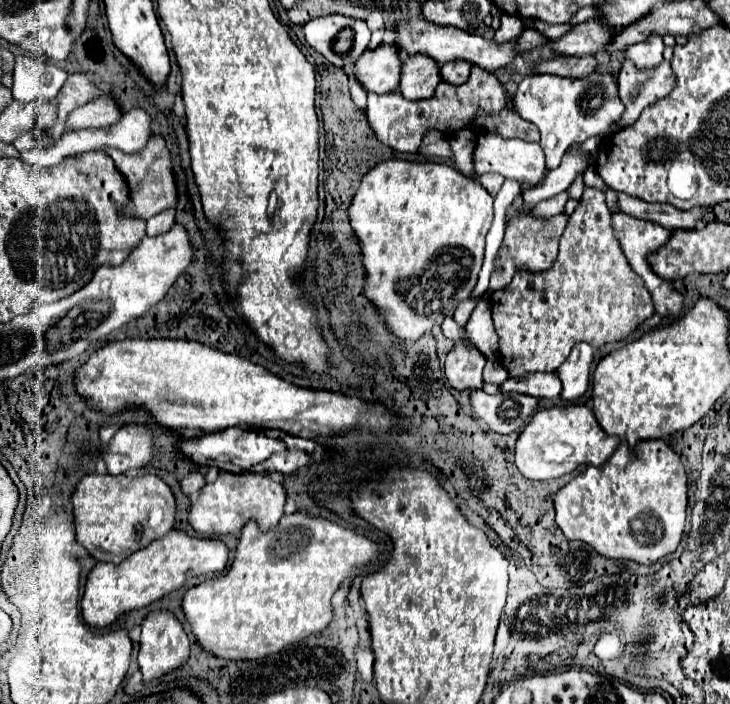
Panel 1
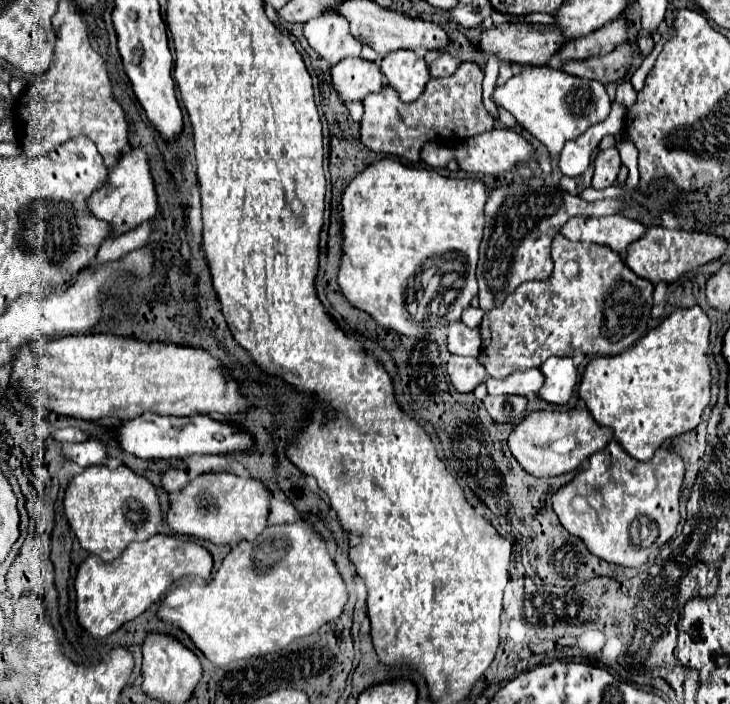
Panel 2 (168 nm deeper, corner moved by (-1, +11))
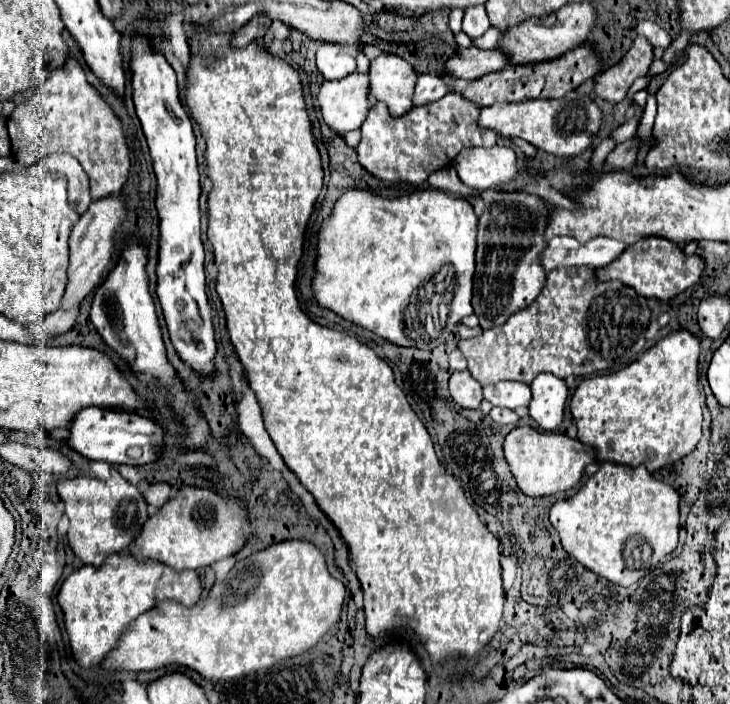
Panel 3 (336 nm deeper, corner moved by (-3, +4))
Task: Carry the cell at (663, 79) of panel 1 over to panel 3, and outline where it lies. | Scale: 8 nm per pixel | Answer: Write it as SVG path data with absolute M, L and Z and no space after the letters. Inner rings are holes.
M640 20L636 24L636 34L644 36L654 48L668 48L670 46L670 36L666 34L666 30L662 30L656 22L650 20Z

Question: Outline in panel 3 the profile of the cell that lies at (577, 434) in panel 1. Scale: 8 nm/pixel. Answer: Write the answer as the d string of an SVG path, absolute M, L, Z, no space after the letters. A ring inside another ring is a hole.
M518 426L504 440L504 458L510 464L518 488L524 494L536 498L564 492L576 486L584 468L596 460L596 450L562 432L540 432L532 426Z

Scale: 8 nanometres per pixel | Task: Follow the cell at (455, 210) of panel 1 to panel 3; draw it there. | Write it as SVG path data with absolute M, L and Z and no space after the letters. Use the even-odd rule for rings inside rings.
M352 188L346 194L342 194L332 210L332 214L324 220L322 228L320 228L320 240L318 240L318 260L316 260L316 276L312 280L312 288L314 288L314 296L316 302L336 314L340 314L342 318L390 340L392 344L398 346L408 346L408 336L406 336L406 324L404 324L404 310L410 304L410 296L414 292L418 292L420 286L424 286L424 282L432 280L438 272L454 272L456 278L456 292L454 292L454 300L450 304L450 314L448 314L448 328L460 324L460 320L464 316L470 316L472 310L472 276L474 276L474 254L476 254L476 232L478 232L478 216L474 214L472 204L466 198L448 194L444 190L420 190L420 192L404 192L404 194L392 194L392 196L380 196L372 190L362 190L362 188Z

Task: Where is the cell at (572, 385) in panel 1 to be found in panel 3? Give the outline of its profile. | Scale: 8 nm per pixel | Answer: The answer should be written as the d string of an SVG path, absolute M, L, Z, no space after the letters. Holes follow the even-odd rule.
M544 372L532 380L532 402L528 410L542 430L554 430L564 420L566 400L568 386L562 378Z

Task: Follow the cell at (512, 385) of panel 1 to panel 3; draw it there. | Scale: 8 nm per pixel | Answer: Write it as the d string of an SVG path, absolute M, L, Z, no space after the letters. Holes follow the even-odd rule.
M498 382L484 388L484 398L492 406L500 408L528 408L530 404L530 384L522 382Z

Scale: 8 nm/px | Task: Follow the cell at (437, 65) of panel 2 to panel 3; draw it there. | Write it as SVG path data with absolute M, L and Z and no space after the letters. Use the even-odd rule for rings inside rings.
M420 74L418 76L418 82L416 82L416 90L414 90L414 106L428 104L428 102L436 102L446 92L448 92L448 88L446 88L442 76Z

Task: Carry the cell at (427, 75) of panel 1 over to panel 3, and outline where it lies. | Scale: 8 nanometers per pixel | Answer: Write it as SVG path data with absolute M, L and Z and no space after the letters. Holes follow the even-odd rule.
M380 54L370 62L370 94L384 102L392 116L404 116L412 108L416 80L414 66L396 54Z

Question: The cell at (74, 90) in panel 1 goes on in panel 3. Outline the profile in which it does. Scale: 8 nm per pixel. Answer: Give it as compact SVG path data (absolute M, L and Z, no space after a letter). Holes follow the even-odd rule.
M74 56L64 66L50 70L44 86L24 104L18 104L8 118L12 156L30 166L52 152L68 152L86 170L92 198L104 198L118 192L130 170L130 150L122 132L122 122L108 106L104 96L88 82L84 68Z

